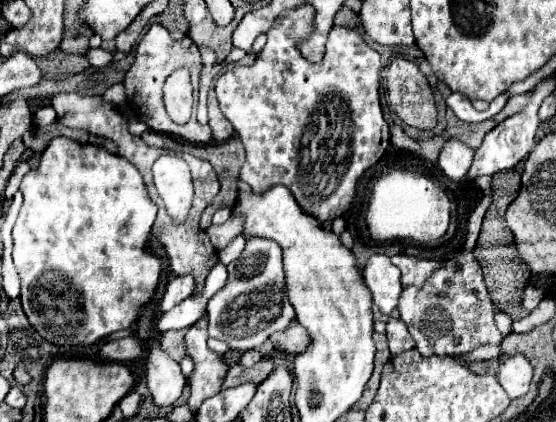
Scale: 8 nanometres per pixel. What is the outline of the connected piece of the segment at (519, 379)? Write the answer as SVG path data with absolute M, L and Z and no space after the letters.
M500 356L500 368L496 372L502 388L510 398L518 398L528 392L532 380L532 366L524 356Z

